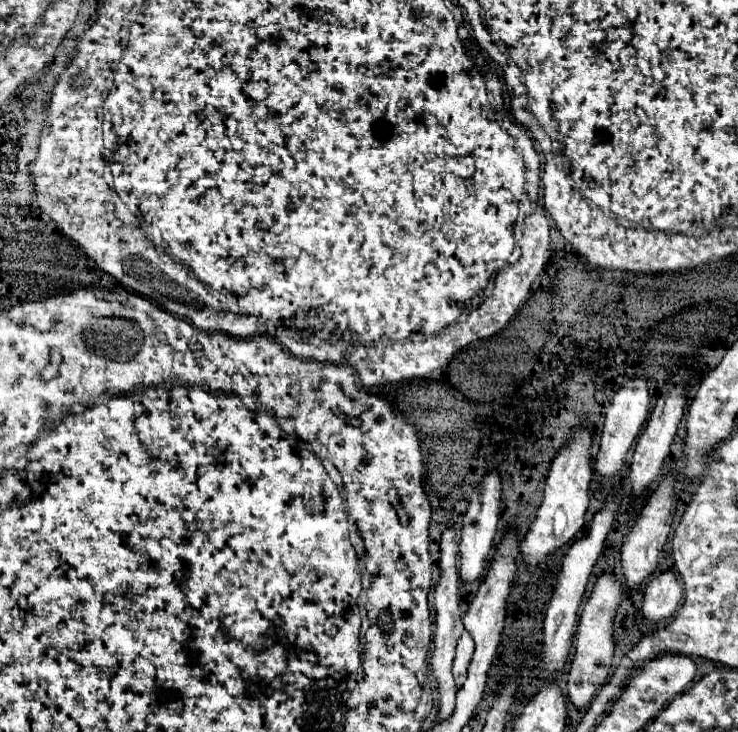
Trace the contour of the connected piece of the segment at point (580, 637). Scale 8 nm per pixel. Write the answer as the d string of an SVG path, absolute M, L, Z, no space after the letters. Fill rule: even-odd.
M612 573L600 575L580 615L580 623L576 631L576 653L568 673L568 699L576 709L586 707L596 697L598 689L608 681L612 655L614 655L612 619L614 619L614 611L620 605L620 599L622 599L622 583L618 581L618 577Z

